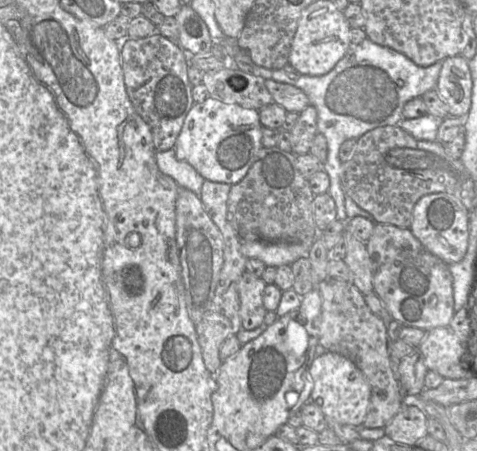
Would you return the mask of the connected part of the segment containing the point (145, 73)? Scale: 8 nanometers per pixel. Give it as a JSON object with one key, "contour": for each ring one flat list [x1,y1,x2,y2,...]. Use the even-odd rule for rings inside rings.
{"contour":[[158,32,143,38,125,38,120,43,120,60,126,90,135,111,150,127,156,151,173,149,182,129,186,115,194,104,192,88,188,79,188,62,182,48]]}

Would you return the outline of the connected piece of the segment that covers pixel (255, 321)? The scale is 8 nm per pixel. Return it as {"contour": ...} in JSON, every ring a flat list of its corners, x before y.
{"contour":[[246,270,237,283,237,291,240,299,240,319,242,328,253,330,259,327,267,310,263,305,263,292,266,283,261,277,257,277]]}

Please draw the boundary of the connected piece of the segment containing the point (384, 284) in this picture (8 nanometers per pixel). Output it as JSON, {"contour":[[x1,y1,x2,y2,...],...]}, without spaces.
{"contour":[[375,223,366,249,371,261,373,291,382,300,391,319,426,331,449,326,455,314,449,265,430,253,410,228]]}

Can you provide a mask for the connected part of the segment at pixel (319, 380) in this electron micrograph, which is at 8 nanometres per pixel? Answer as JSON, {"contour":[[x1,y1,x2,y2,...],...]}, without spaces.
{"contour":[[327,351,314,358,309,372,313,388,308,402,316,404,325,417,330,417,340,424,363,426,371,390,362,371,348,358]]}

